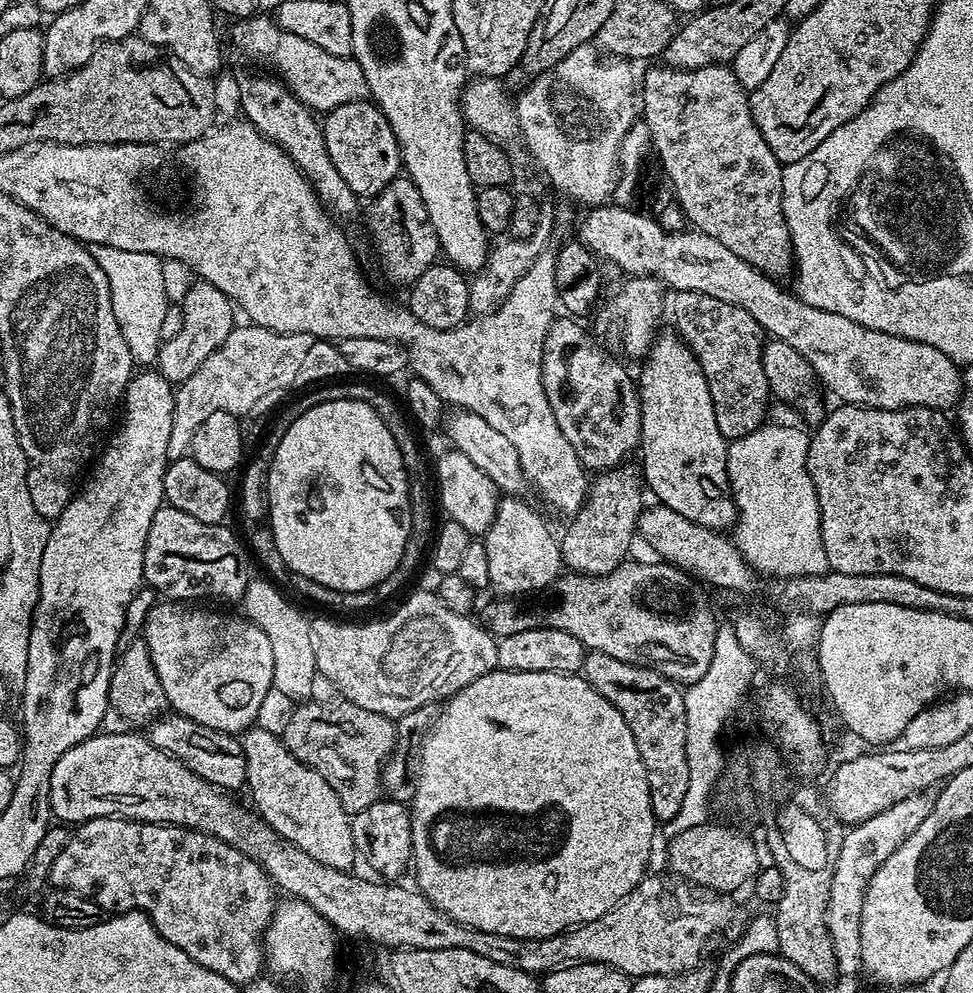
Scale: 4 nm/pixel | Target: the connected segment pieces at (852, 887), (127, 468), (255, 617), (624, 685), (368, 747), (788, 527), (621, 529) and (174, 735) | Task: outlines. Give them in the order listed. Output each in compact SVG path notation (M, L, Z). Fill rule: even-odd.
M917 794L902 802L894 802L886 810L874 814L861 824L853 824L847 829L840 849L834 852L833 882L830 886L828 913L825 922L828 923L829 936L833 942L834 954L837 958L839 975L852 976L861 971L860 965L860 927L862 926L862 902L868 889L870 878L926 822L926 814L930 814L933 797L928 794Z
M144 370L133 375L129 380L127 390L122 402L122 410L125 414L120 424L120 429L112 436L112 441L108 444L108 449L104 452L104 457L100 460L100 465L92 472L92 477L88 480L88 485L71 497L69 504L62 510L59 517L51 525L51 532L46 542L45 550L42 553L42 566L40 574L40 597L36 603L36 611L32 613L32 629L30 630L30 642L28 643L28 665L26 674L22 681L24 687L24 724L22 723L22 735L24 738L24 751L20 757L18 765L18 775L15 781L20 784L20 788L47 788L50 790L50 778L58 758L66 754L75 744L80 744L84 740L89 740L91 736L97 735L100 723L104 720L104 711L109 711L108 687L112 677L112 666L116 663L118 649L121 647L120 632L125 631L124 615L126 606L136 597L137 592L142 587L144 579L144 543L146 534L150 530L150 522L154 514L165 503L164 498L164 472L170 463L168 459L168 443L170 442L170 430L172 428L174 388L169 380L165 379L156 370Z
M249 579L242 597L243 615L258 625L266 638L270 638L270 650L274 650L272 686L282 690L292 701L307 701L310 697L310 686L314 686L314 678L318 674L314 662L314 646L310 646L309 617L304 617L271 579L263 579Z
M589 651L584 657L582 679L592 687L630 726L630 734L634 734L634 742L638 746L638 754L642 758L642 766L646 770L646 782L650 786L650 806L652 814L657 821L668 821L682 807L685 801L686 790L690 783L690 769L686 762L686 706L684 705L684 693L673 681L666 676L661 676L651 666L641 666L636 662L629 662L627 659L619 660L610 654Z
M304 702L294 708L293 718L287 723L282 739L290 754L298 758L298 762L302 762L307 768L313 768L318 774L322 774L322 778L326 778L334 794L338 794L345 812L361 812L375 800L381 799L380 774L388 763L389 756L396 751L396 725L389 717L362 710L362 706L354 706L347 702Z
M765 423L764 427L731 441L728 447L728 482L736 501L738 519L734 525L735 543L749 568L761 570L768 576L823 576L829 571L826 550L820 533L820 503L814 482L808 473L809 435L803 427Z
M623 470L603 471L591 481L584 505L569 521L568 532L561 535L561 561L569 571L602 576L616 569L629 555L627 552L632 538L635 539L636 523L644 502L640 494L642 482L639 473Z
M170 714L155 721L148 731L148 739L156 748L183 762L188 769L213 787L232 790L228 788L242 788L245 785L247 764L243 745L233 735L202 726L201 723L179 714Z

